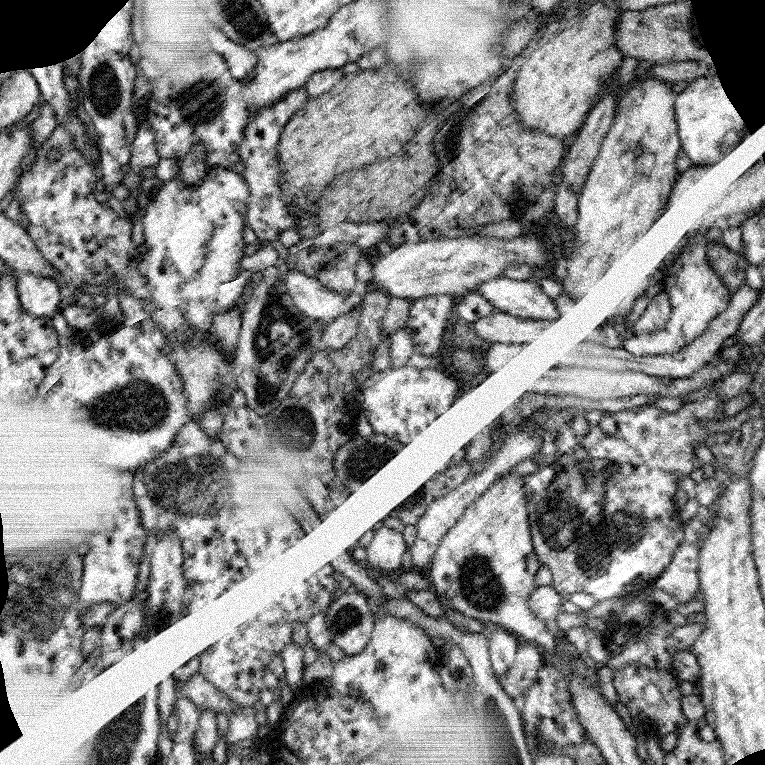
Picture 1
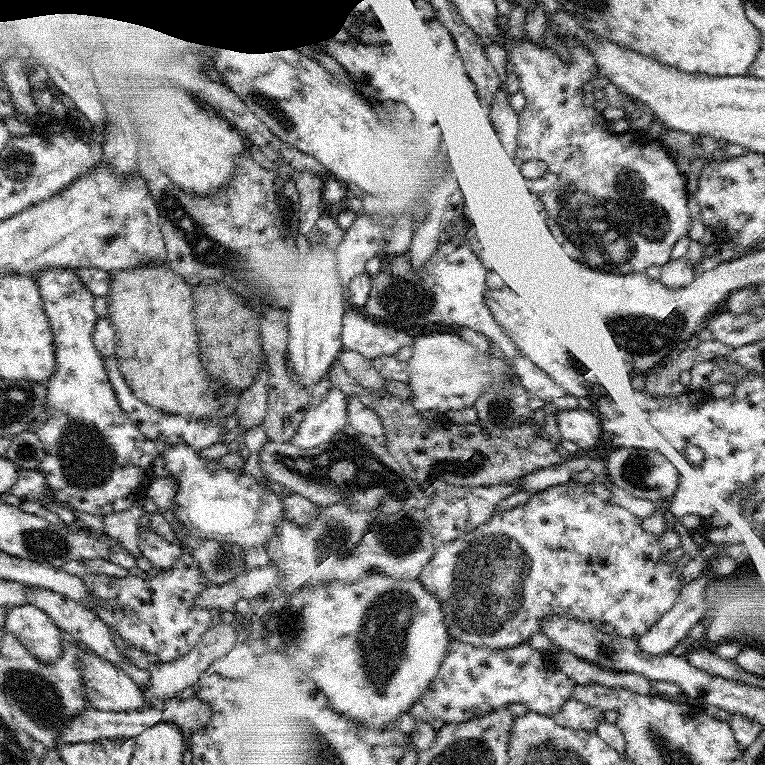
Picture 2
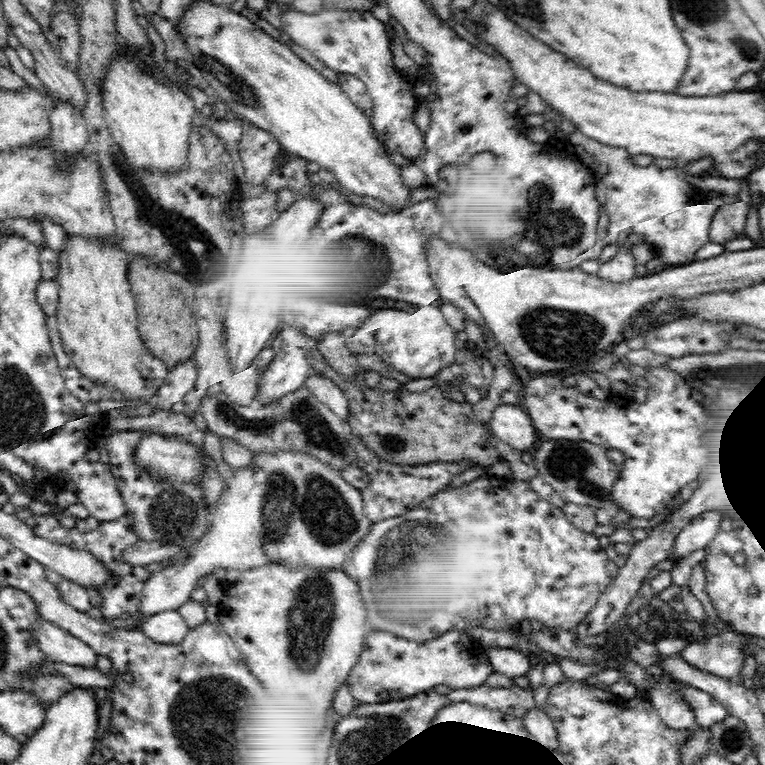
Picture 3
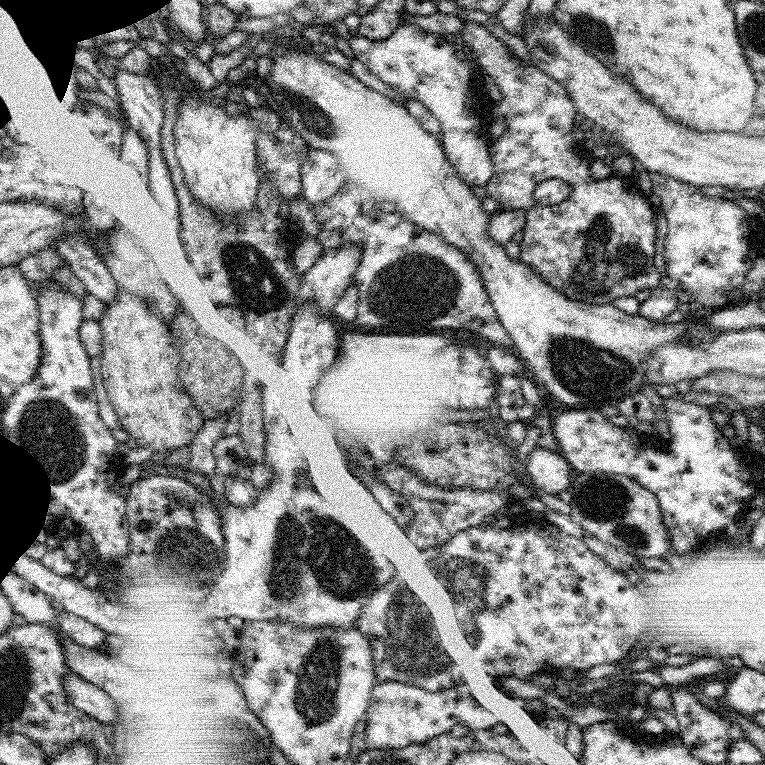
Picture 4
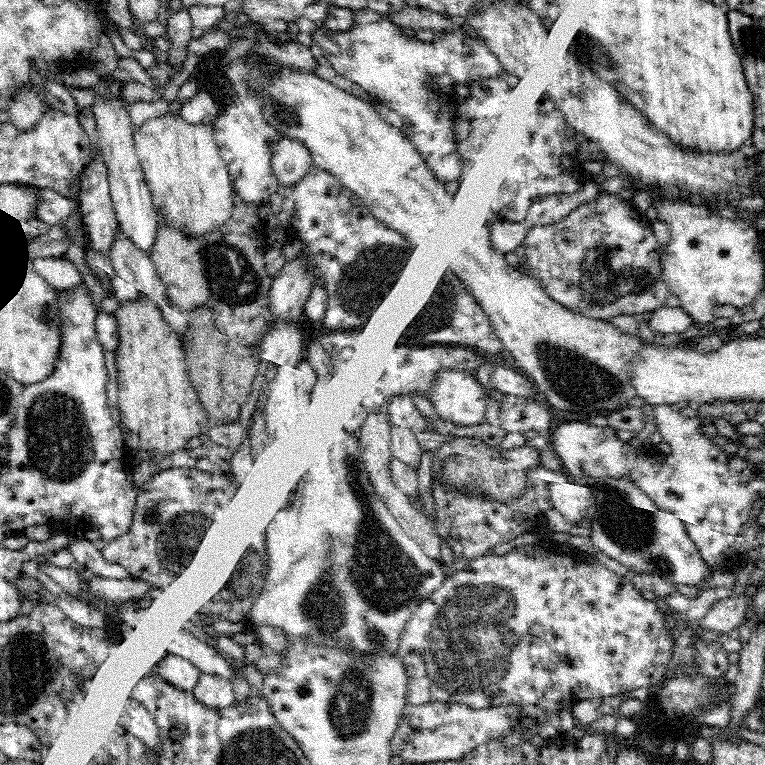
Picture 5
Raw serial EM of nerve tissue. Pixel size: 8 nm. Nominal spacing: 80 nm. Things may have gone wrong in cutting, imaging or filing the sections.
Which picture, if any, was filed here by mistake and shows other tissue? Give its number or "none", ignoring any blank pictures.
none

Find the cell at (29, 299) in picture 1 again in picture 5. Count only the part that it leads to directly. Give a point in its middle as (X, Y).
(213, 691)

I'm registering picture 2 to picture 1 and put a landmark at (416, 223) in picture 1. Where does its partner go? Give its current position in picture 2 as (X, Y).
(271, 310)

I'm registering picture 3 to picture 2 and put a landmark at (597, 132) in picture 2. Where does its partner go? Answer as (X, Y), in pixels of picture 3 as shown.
(514, 136)

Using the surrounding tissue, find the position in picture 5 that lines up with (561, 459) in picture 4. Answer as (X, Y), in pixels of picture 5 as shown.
(556, 471)

